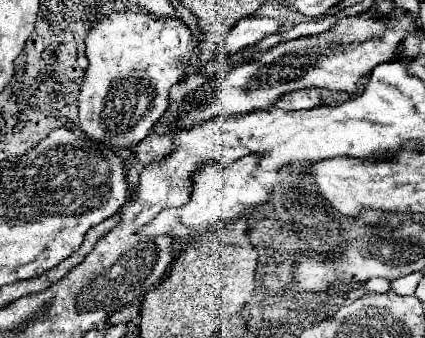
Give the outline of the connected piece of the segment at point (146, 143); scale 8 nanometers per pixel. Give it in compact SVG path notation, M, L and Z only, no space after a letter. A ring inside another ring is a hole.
M149 134L139 144L131 146L131 150L135 152L137 162L141 166L147 166L147 164L153 164L153 162L161 162L161 158L165 154L169 154L169 146L173 146L171 138L159 136L159 134Z

